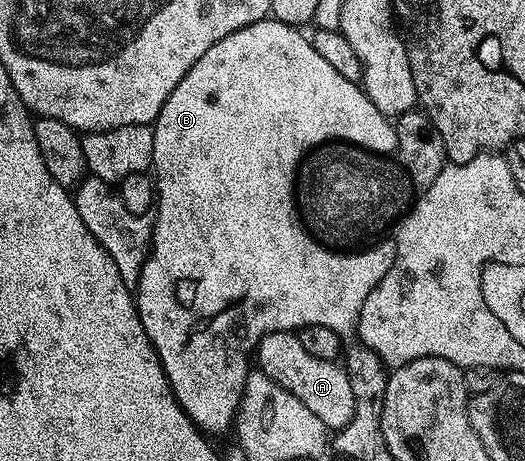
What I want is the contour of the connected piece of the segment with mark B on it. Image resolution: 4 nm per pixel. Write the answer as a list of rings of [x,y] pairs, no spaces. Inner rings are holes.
[[[270,16],[249,24],[245,28],[237,28],[225,40],[217,40],[189,72],[185,72],[185,80],[173,88],[169,100],[161,108],[153,123],[153,181],[157,191],[157,205],[153,210],[151,227],[151,249],[145,264],[141,268],[139,285],[134,287],[133,297],[137,311],[137,320],[143,326],[143,337],[148,338],[157,352],[163,365],[165,376],[171,385],[171,391],[181,408],[189,416],[195,427],[208,436],[223,434],[235,424],[235,413],[239,411],[239,401],[243,395],[245,384],[249,381],[247,369],[253,366],[253,355],[259,349],[259,341],[273,332],[286,330],[298,332],[305,326],[321,324],[325,328],[333,328],[340,332],[358,331],[359,313],[369,297],[369,292],[381,284],[385,272],[393,268],[395,244],[391,240],[380,240],[376,246],[362,250],[359,254],[349,256],[333,256],[333,252],[319,250],[319,246],[311,246],[299,230],[291,230],[291,166],[295,166],[295,158],[299,158],[299,150],[303,146],[311,146],[311,142],[319,142],[319,138],[331,138],[331,134],[339,134],[347,142],[357,144],[374,154],[394,155],[397,151],[397,132],[395,123],[386,114],[377,112],[373,100],[363,90],[362,85],[345,80],[333,64],[327,63],[313,48],[310,37],[302,29],[279,22]]]

